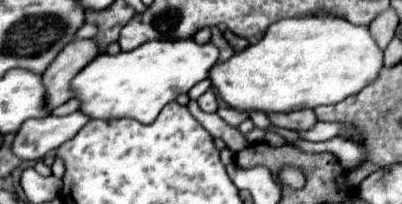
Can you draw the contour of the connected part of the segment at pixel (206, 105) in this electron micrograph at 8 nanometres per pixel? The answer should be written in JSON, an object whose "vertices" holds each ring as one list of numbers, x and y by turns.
{"vertices":[[207,90,203,96,199,96,199,106,203,112,215,112,217,110,217,100,215,100,215,94,213,90]]}

